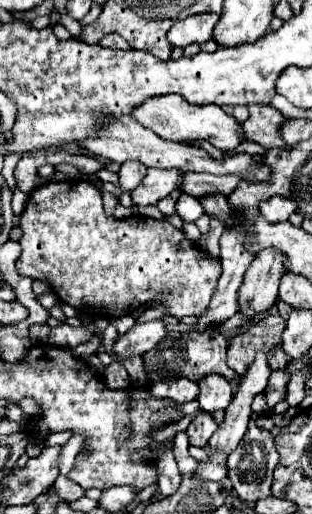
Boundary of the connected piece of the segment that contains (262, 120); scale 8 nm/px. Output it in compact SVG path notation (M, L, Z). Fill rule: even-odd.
M251 103L249 113L249 119L241 123L247 141L255 141L265 149L285 147L285 143L279 139L279 125L285 121L285 117L277 109L263 103Z

